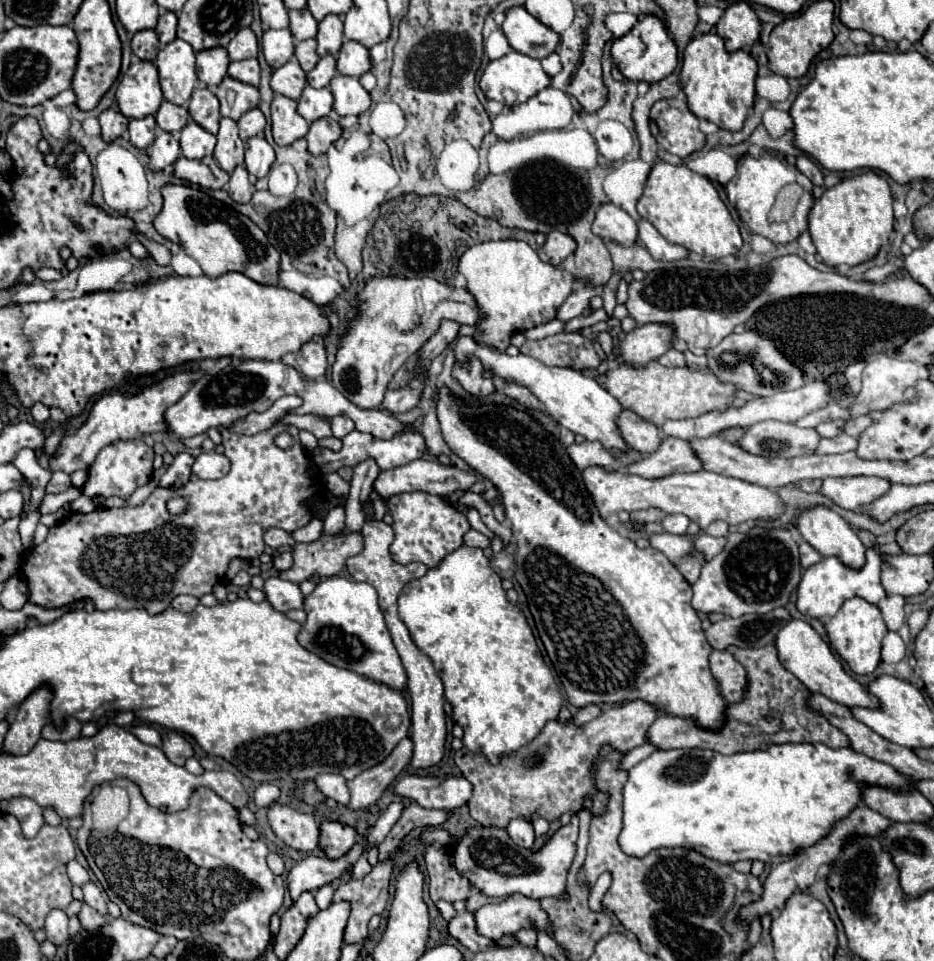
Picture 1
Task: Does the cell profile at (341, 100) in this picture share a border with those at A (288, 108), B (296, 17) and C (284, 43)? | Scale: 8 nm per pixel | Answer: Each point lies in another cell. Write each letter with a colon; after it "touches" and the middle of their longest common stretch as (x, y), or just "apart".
A: apart
B: apart
C: apart

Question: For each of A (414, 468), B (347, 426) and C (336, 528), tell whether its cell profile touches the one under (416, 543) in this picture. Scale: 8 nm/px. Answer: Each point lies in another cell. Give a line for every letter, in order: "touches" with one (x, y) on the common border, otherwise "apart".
A: touches (415, 491)
B: apart
C: apart

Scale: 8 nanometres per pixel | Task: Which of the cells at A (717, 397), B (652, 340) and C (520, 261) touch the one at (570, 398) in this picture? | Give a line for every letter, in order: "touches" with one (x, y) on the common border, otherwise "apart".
A: touches (603, 388)
B: apart
C: touches (486, 346)

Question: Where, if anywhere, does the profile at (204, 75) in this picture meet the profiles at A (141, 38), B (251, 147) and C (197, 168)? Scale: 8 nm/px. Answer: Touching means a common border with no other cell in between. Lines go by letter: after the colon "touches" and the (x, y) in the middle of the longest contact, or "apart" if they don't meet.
A: apart
B: apart
C: apart

